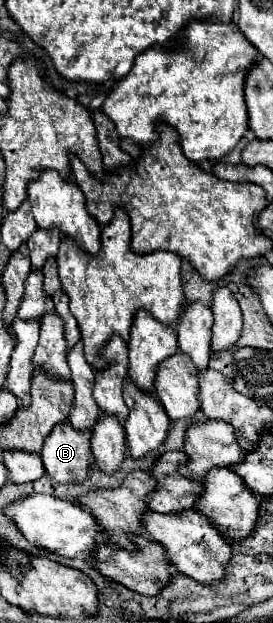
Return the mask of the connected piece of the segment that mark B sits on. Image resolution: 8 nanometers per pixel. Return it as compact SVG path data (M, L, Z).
M69 422L55 426L43 444L43 466L57 484L81 484L87 480L93 454L91 432L77 432Z

